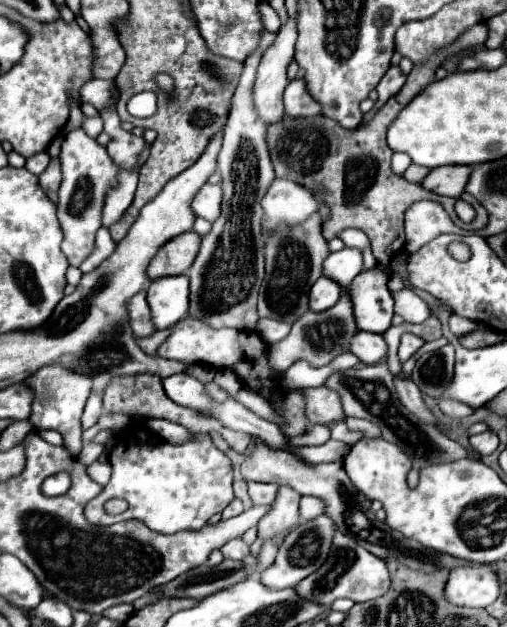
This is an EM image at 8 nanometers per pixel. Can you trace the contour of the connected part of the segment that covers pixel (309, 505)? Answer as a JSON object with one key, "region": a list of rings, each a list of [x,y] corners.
{"region":[[[303,495],[299,501],[299,511],[301,519],[315,519],[319,513],[323,513],[323,501],[319,501],[317,497]]]}

